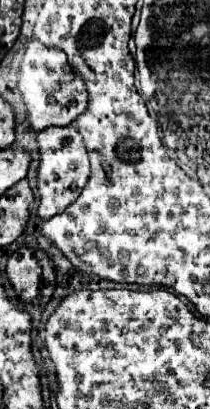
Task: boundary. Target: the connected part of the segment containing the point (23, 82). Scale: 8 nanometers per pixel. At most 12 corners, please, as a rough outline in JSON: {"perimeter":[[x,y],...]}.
{"perimeter":[[29,42],[17,88],[35,132],[87,108],[65,52]]}

